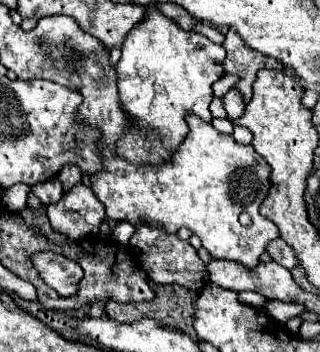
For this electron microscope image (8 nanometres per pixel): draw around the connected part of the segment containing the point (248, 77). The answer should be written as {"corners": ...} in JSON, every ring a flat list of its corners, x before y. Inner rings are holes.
{"corners":[[227,30,223,48,227,50,227,58,223,62,225,74,239,76,239,82,233,86,241,92,243,102,247,104,253,94,253,82,255,74,259,70,279,70,285,72,285,66,281,62,275,62,273,58,267,58,265,54,259,54,257,50,251,50,235,30]]}

